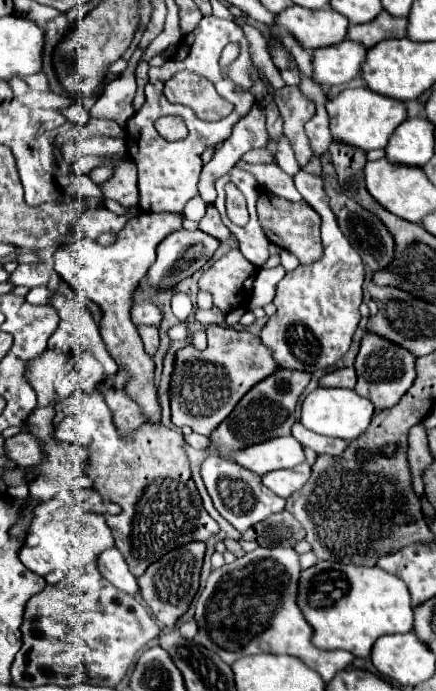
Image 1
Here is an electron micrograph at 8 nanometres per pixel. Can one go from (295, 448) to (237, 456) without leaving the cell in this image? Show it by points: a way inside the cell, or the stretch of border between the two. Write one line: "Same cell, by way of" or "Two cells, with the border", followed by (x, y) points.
Same cell, by way of (266, 451)

